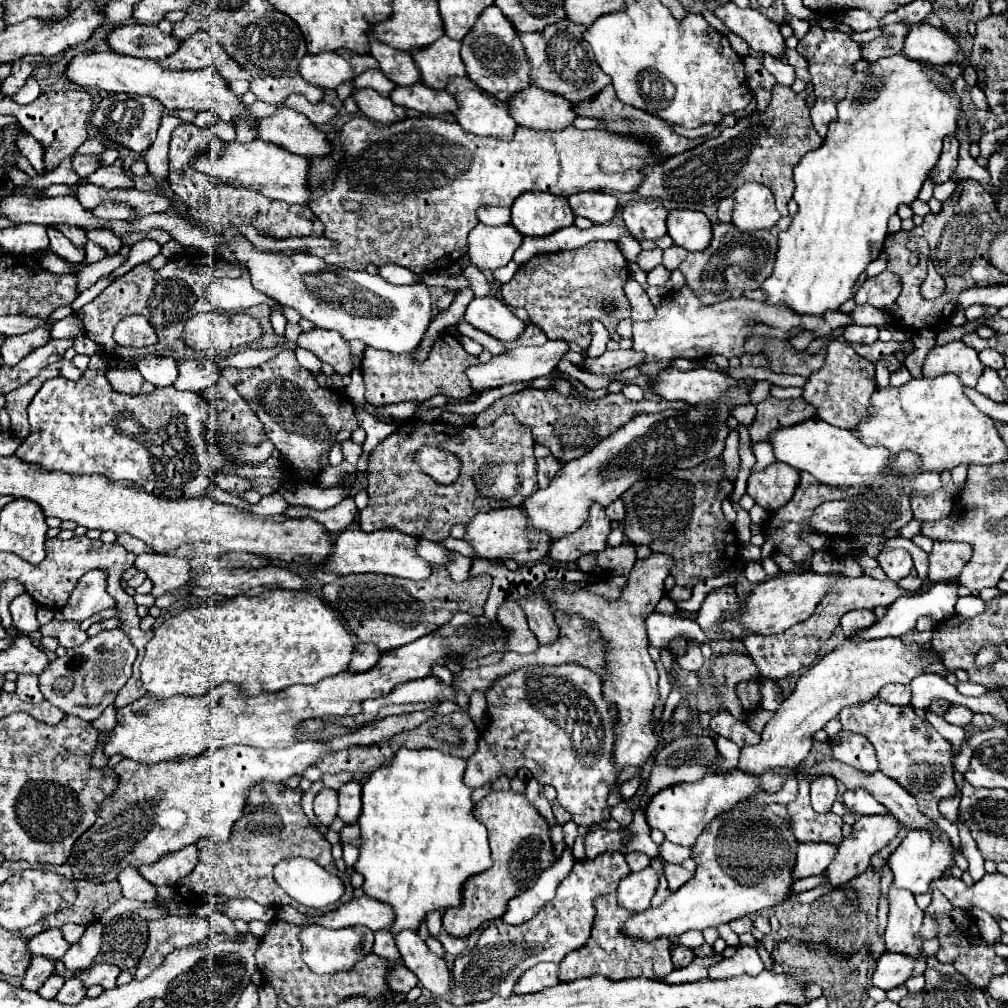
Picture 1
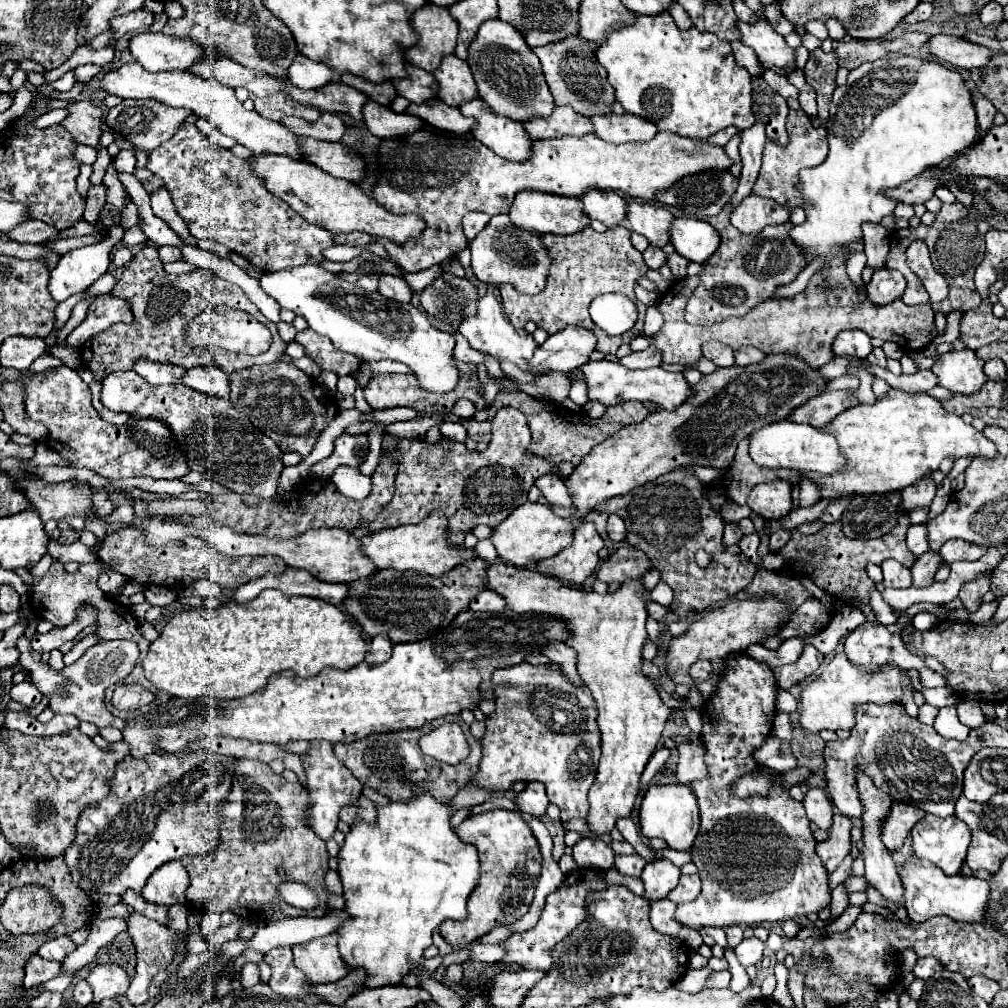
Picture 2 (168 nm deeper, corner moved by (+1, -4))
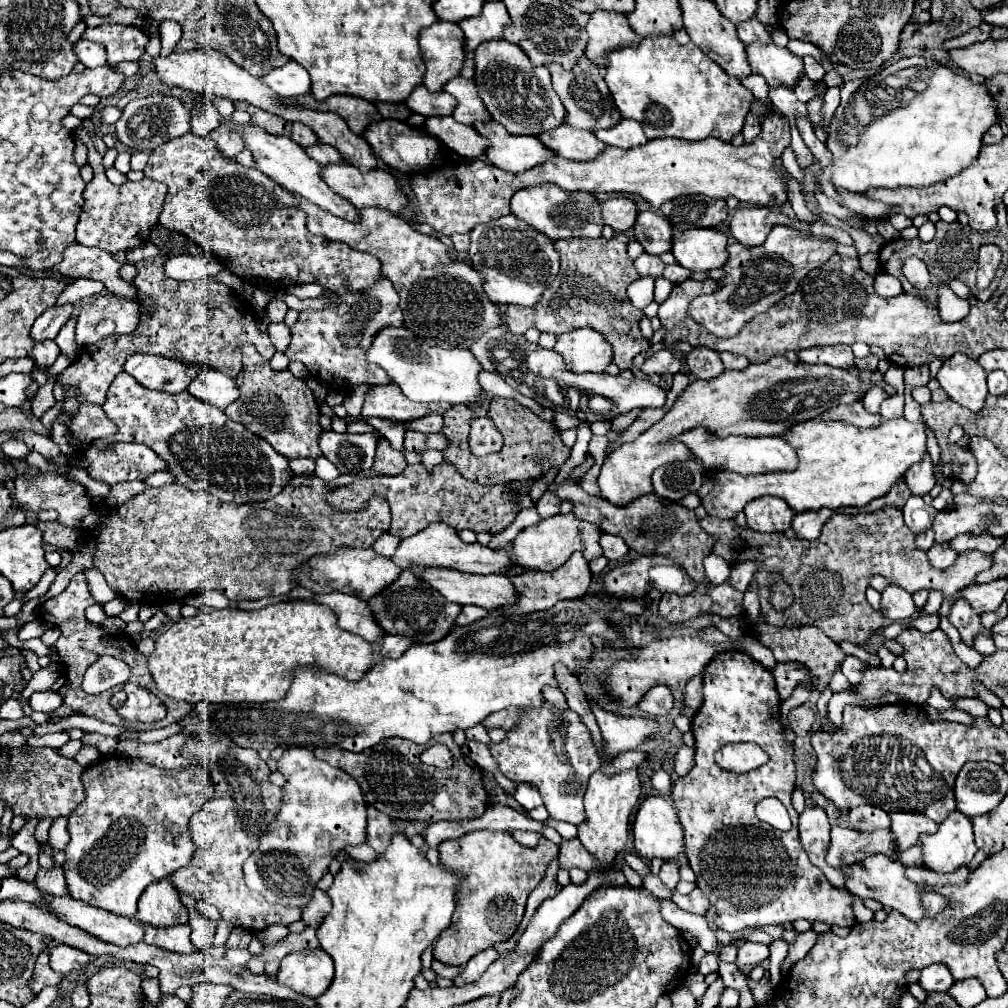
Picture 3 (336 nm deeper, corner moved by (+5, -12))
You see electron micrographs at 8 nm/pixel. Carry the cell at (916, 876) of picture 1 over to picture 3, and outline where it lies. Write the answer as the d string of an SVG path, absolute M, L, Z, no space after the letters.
M952 811L940 825L938 833L922 835L920 845L924 849L926 867L936 873L950 873L960 865L968 865L978 851L972 821L960 811Z

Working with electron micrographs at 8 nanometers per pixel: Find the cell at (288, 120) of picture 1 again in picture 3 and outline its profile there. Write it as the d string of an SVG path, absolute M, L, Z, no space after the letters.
M340 163L340 165L322 167L322 179L326 179L330 189L336 191L338 195L342 195L344 199L348 199L356 209L382 207L382 209L392 211L394 215L402 215L404 209L408 207L408 197L402 193L396 177L390 171L376 169L376 171L370 171L370 173L362 173L348 163Z

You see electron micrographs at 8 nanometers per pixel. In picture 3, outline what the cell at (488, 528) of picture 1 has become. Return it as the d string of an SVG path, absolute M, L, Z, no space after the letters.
M574 513L556 515L552 519L542 519L540 523L520 531L518 537L514 539L514 545L512 545L512 557L520 567L536 569L536 571L558 569L560 565L564 565L570 559L570 555L574 551L580 551L584 555L584 559L590 563L590 561L602 557L602 547L598 543L600 535L602 535L600 527L596 527L588 521L576 519Z

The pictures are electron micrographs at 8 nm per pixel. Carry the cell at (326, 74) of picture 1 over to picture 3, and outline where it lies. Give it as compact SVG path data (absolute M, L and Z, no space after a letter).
M296 61L272 69L268 75L262 77L262 83L268 85L280 97L304 97L310 93L310 75Z

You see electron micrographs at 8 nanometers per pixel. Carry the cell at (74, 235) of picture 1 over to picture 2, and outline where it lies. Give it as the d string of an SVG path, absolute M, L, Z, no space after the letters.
M32 219L32 221L22 223L20 227L12 229L8 235L12 239L20 241L20 243L42 243L46 239L58 239L60 237L60 231L56 231L56 227L52 227L50 223Z

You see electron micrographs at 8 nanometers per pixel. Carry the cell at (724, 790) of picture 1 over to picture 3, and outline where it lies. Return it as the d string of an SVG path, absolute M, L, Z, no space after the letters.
M648 797L634 819L634 847L642 859L676 859L684 847L684 833L676 809L664 797Z

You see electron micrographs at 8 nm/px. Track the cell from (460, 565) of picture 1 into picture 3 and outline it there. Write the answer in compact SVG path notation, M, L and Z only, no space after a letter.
M468 605L468 607L462 607L460 615L456 617L456 625L458 625L458 627L470 625L470 623L474 623L474 621L478 621L478 619L486 617L486 613L488 613L488 611L480 609L480 607L472 607L472 605Z

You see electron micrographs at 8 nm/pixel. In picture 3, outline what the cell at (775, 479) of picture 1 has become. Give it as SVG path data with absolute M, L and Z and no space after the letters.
M758 497L744 507L744 513L748 527L760 533L784 533L796 515L780 497Z

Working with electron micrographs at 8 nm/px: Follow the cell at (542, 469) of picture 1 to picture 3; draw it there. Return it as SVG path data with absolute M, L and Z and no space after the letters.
M546 491L546 493L540 497L540 501L536 503L536 511L540 513L542 519L554 517L554 515L560 513L560 499L558 499L554 493Z

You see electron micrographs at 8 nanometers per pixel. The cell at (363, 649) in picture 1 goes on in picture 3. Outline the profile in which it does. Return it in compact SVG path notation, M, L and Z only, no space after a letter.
M386 635L382 639L382 653L390 659L396 659L400 655L404 655L410 647L412 647L412 639L404 637L404 635Z

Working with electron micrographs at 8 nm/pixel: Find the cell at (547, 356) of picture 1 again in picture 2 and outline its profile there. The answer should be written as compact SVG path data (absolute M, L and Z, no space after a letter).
M566 327L564 331L550 335L544 345L534 351L534 357L528 359L528 365L540 373L570 373L572 369L588 363L588 355L594 351L594 345L596 337L590 331L584 331L580 327Z

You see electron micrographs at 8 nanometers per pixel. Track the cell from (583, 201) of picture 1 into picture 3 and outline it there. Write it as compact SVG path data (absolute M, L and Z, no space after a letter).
M614 197L614 199L608 199L602 203L604 223L610 225L618 233L632 229L636 215L638 215L638 209L636 209L634 201L626 199L626 197Z

